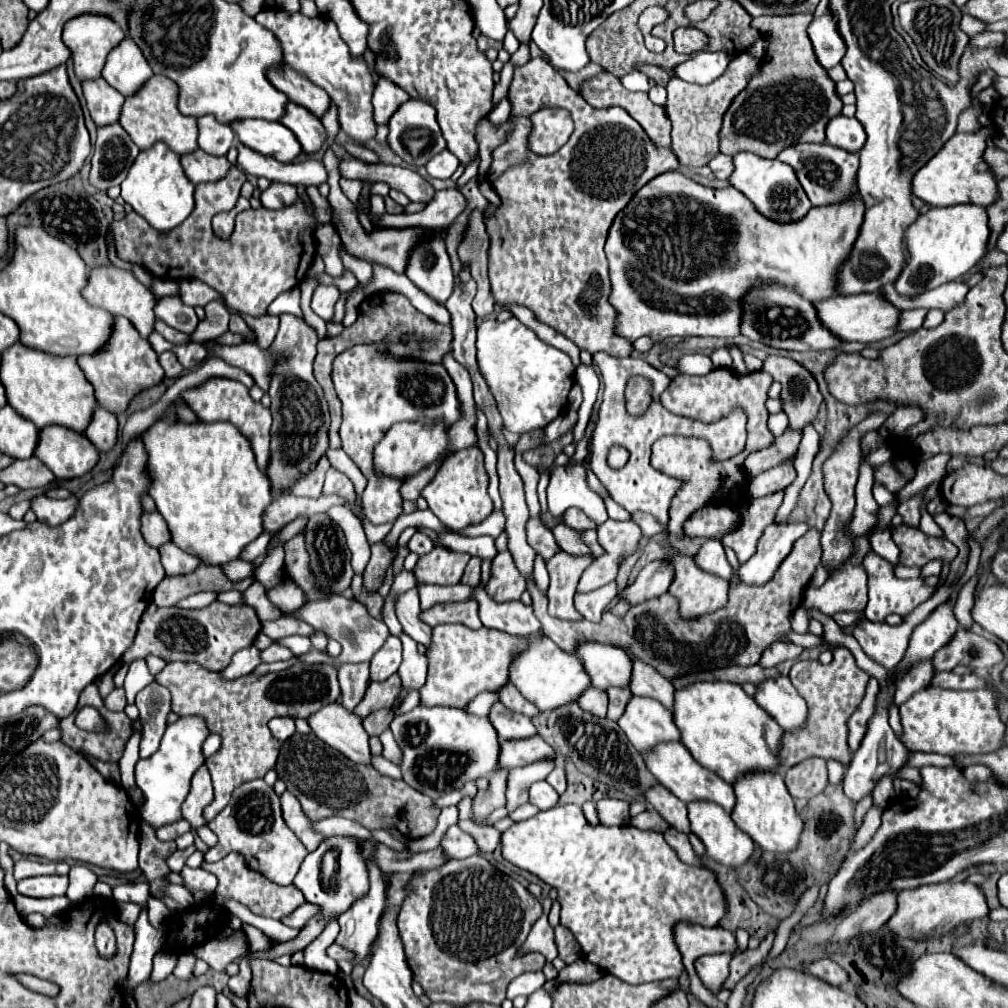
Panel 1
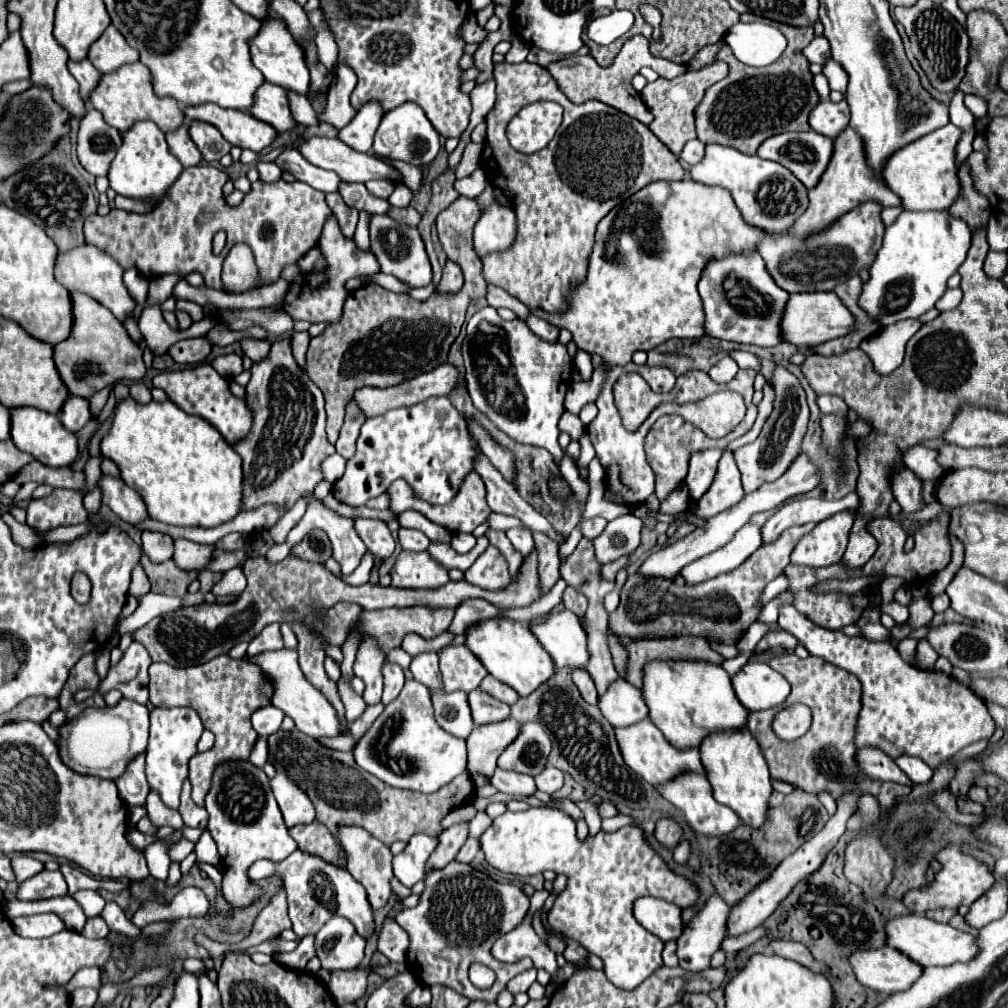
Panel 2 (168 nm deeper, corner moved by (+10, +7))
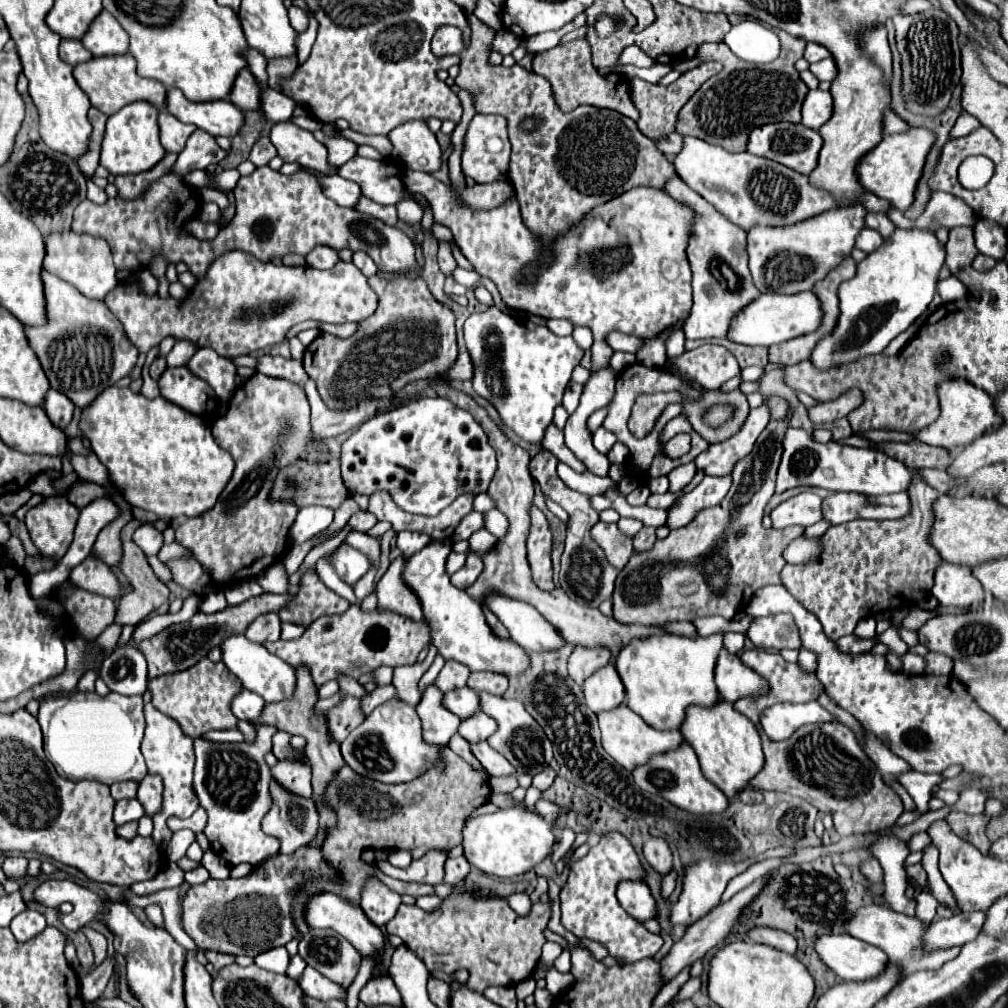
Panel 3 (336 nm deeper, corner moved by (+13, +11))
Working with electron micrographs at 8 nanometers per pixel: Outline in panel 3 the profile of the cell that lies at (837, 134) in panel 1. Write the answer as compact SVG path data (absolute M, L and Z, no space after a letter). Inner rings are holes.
M809 90L801 112L803 124L811 130L819 130L833 114L833 96L823 90Z

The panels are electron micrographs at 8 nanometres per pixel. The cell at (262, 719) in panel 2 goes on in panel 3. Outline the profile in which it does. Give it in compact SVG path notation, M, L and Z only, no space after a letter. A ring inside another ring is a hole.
M243 690L235 700L233 700L233 714L239 718L239 720L247 720L247 722L255 722L263 708L265 708L265 700L249 690Z

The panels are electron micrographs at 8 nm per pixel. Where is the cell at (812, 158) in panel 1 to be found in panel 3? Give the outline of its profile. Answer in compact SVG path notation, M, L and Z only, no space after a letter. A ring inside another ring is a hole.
M773 122L773 124L765 124L757 130L753 130L753 134L749 136L749 146L747 152L755 154L755 156L763 156L769 160L775 160L787 168L793 168L799 174L809 176L813 172L813 168L817 166L817 156L821 150L821 134L803 126L803 124L789 124L789 122Z

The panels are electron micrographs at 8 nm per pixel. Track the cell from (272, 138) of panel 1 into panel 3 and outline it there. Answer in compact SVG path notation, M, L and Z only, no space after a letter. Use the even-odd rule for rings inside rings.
M177 88L167 90L167 112L213 136L233 138L245 126L245 114L233 102L191 102Z

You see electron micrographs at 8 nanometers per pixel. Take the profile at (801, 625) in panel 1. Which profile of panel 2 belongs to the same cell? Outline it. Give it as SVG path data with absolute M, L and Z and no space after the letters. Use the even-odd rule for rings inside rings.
M784 604L778 608L778 624L780 628L794 635L798 642L812 656L820 656L824 660L854 674L862 686L861 710L856 728L856 746L876 746L884 750L890 758L898 758L900 754L916 756L924 760L932 770L936 770L942 762L952 758L958 750L978 742L988 740L996 726L992 716L988 714L986 704L964 684L954 680L952 676L936 670L922 670L906 664L890 642L868 642L863 637L850 637L841 631L826 630L818 624L812 624L804 614L800 614L792 604Z

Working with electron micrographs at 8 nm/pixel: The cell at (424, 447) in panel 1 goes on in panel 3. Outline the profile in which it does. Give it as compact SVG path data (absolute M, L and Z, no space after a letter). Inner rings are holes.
M443 396L417 398L369 418L341 448L341 478L349 494L389 490L403 510L425 516L439 514L463 492L485 492L495 468L495 452L481 426Z

